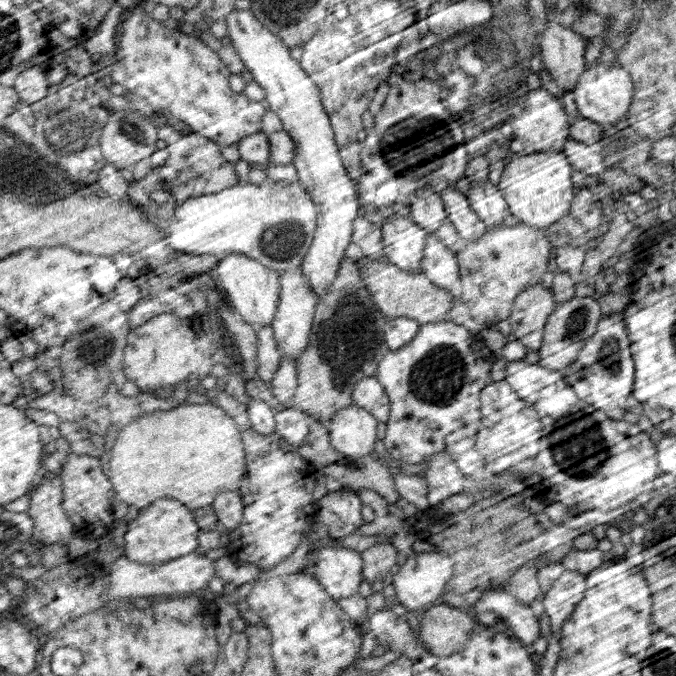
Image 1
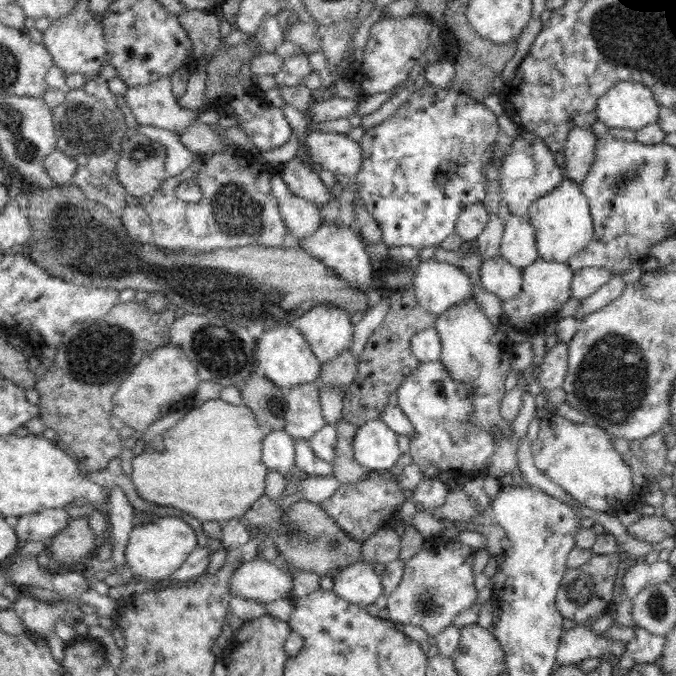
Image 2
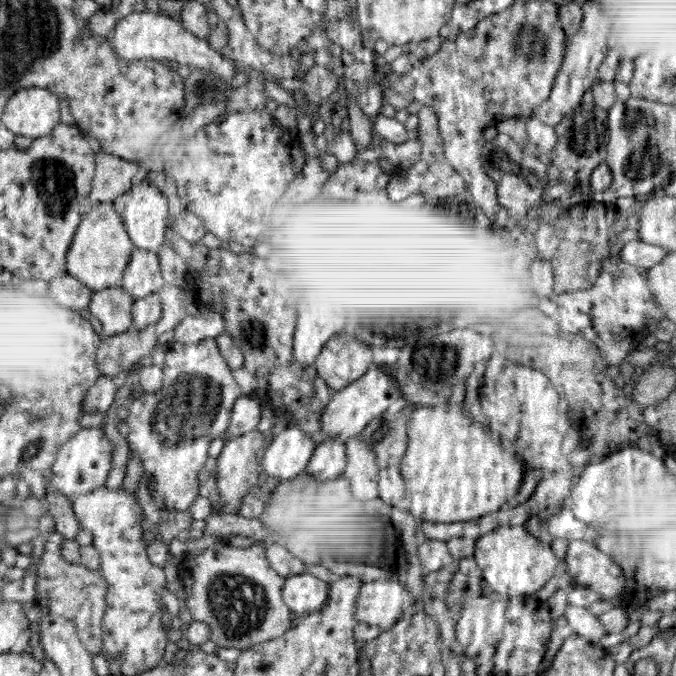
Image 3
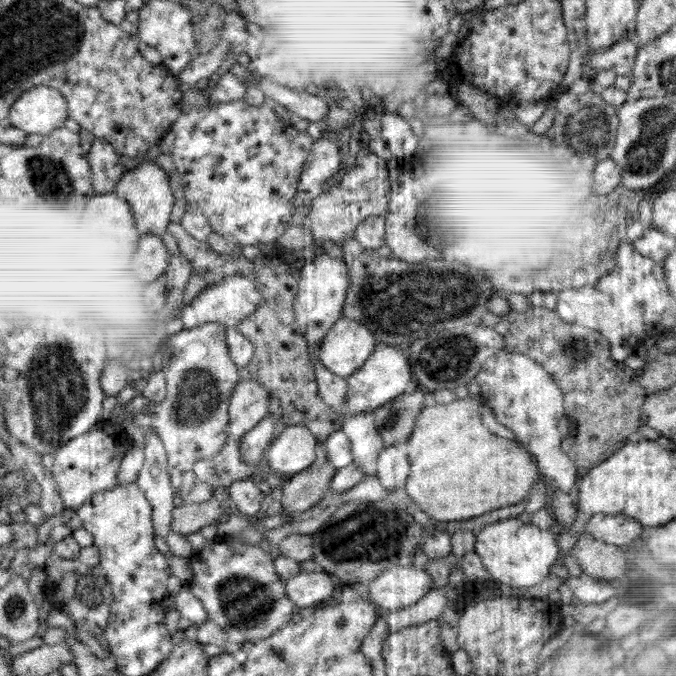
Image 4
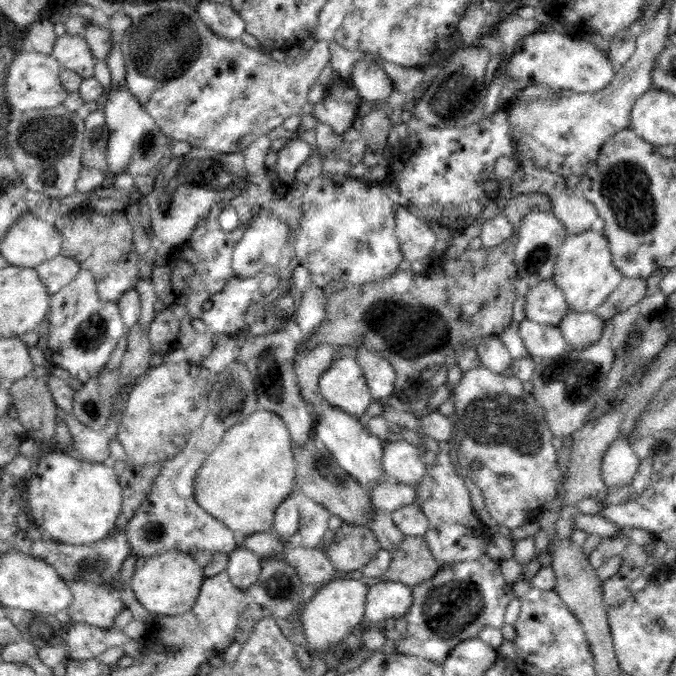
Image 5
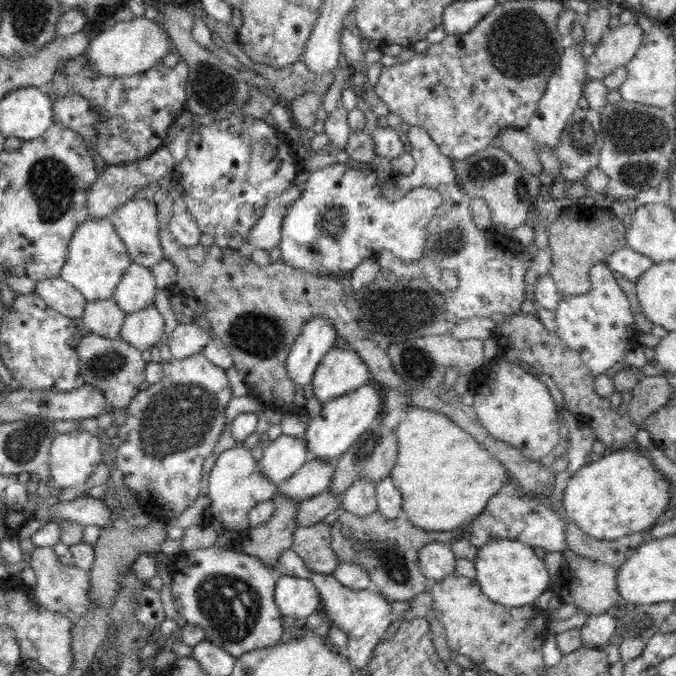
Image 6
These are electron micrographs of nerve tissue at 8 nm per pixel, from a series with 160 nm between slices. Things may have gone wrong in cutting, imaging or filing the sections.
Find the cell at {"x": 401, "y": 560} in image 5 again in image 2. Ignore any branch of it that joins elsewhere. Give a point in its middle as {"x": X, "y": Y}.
{"x": 346, "y": 470}

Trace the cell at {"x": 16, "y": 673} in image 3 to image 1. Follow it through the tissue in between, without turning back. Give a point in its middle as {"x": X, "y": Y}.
{"x": 525, "y": 627}

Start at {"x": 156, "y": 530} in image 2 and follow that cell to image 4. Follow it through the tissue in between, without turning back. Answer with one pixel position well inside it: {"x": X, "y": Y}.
{"x": 516, "y": 554}

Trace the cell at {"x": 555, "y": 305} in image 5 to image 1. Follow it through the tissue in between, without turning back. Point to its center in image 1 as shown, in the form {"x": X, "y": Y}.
{"x": 489, "y": 205}

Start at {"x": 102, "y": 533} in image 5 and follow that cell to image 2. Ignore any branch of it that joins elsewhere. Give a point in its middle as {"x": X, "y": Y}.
{"x": 20, "y": 475}

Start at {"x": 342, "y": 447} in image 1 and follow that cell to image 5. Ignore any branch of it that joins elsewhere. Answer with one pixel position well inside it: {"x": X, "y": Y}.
{"x": 401, "y": 461}

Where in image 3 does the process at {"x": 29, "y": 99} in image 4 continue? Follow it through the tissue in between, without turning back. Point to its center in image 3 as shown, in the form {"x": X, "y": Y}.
{"x": 33, "y": 112}

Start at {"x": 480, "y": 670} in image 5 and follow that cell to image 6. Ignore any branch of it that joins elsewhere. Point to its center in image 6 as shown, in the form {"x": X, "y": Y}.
{"x": 217, "y": 661}

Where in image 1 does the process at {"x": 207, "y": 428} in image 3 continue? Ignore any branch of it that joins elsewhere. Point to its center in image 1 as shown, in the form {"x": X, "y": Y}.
{"x": 438, "y": 264}

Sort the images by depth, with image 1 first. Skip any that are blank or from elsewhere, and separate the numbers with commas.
1, 2, 4, 3, 6, 5

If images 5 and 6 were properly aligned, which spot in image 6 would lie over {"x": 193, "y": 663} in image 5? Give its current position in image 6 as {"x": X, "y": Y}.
{"x": 482, "y": 663}

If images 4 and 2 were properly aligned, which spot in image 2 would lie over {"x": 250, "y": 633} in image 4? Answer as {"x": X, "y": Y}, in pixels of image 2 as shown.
{"x": 425, "y": 633}

